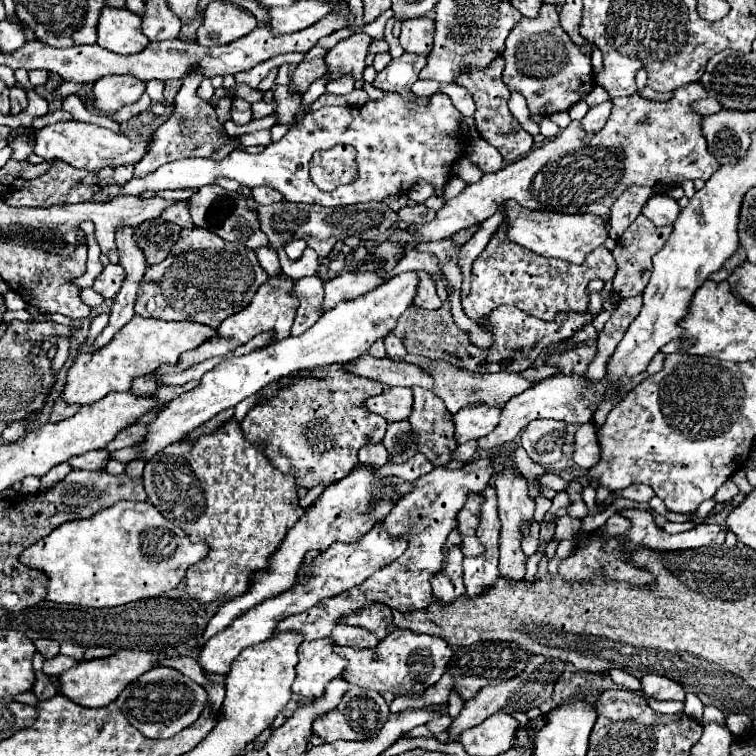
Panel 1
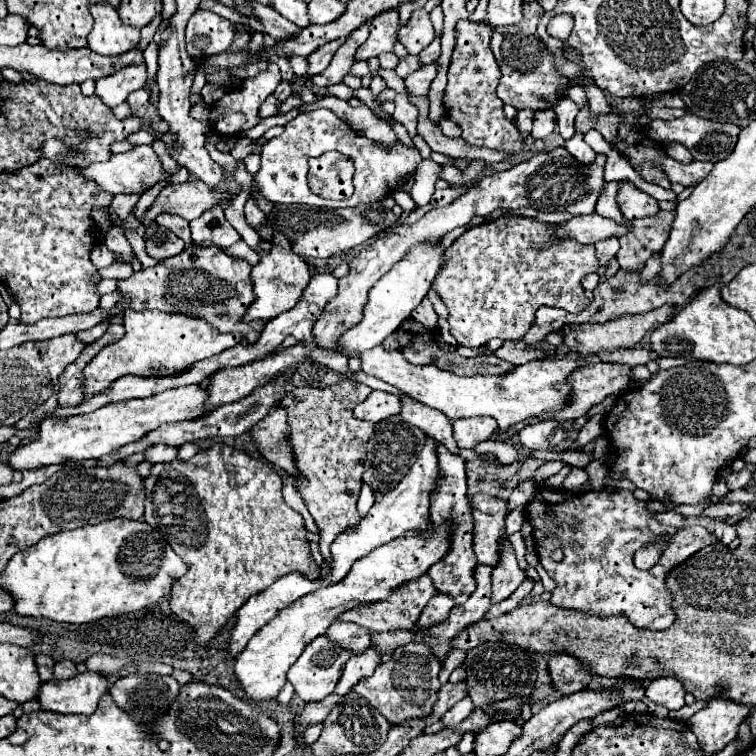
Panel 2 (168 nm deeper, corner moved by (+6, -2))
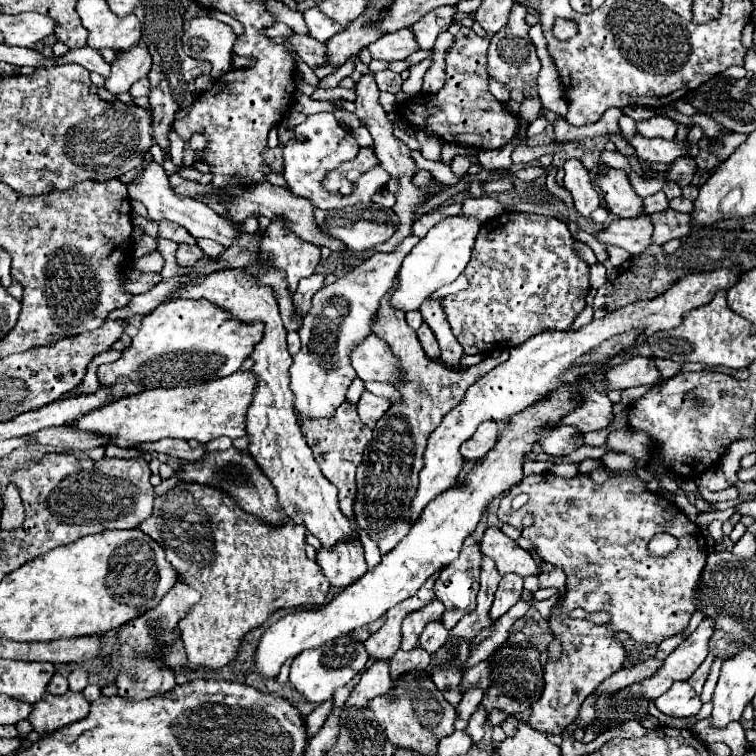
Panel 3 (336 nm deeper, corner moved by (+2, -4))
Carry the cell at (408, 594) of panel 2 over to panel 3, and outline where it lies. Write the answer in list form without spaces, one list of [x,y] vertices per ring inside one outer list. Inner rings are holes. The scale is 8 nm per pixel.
[[[433,599],[429,607],[423,607],[421,611],[413,611],[413,615],[407,615],[401,627],[401,649],[409,651],[417,647],[419,635],[425,629],[425,625],[433,619],[441,619],[441,615],[443,615],[443,603],[439,599]]]

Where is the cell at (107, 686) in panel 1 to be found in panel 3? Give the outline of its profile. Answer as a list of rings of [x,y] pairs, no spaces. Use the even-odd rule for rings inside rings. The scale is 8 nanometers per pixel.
[[[67,691],[65,695],[45,693],[39,703],[33,705],[29,721],[37,733],[51,733],[73,721],[85,719],[91,703],[83,693]]]

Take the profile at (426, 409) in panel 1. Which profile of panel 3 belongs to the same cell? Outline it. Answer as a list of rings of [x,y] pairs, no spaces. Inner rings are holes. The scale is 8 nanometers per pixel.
[[[469,535],[463,543],[459,559],[447,567],[447,571],[439,571],[435,581],[435,597],[443,601],[445,613],[443,623],[447,629],[453,629],[461,617],[473,611],[477,591],[479,591],[479,571],[481,571],[481,551],[479,543],[473,535]]]

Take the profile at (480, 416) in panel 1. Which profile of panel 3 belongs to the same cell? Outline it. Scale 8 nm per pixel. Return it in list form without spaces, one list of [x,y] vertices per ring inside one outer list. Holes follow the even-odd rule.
[[[483,421],[471,439],[467,439],[461,445],[461,455],[465,459],[481,459],[487,451],[493,449],[493,443],[497,443],[497,423],[495,421]]]

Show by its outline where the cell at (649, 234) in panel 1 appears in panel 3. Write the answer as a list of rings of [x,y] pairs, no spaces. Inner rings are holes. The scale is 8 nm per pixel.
[[[665,209],[665,211],[659,211],[659,213],[651,213],[647,217],[655,225],[655,233],[653,233],[653,243],[655,245],[657,243],[667,243],[671,239],[683,239],[691,231],[687,213]]]

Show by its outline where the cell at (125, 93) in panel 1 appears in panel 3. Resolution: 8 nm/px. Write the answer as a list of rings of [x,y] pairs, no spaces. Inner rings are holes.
[[[137,45],[131,51],[117,53],[117,61],[111,63],[111,75],[105,81],[105,89],[111,95],[121,95],[131,89],[131,85],[151,71],[151,55],[145,45]]]

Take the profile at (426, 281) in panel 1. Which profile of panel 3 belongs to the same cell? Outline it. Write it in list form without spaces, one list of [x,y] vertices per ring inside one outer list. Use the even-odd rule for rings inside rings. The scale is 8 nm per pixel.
[[[423,323],[423,325],[417,329],[417,337],[419,337],[419,341],[421,341],[427,357],[437,357],[437,355],[439,355],[439,343],[437,343],[437,339],[435,339],[435,335],[433,335],[433,331],[429,329],[427,323]]]

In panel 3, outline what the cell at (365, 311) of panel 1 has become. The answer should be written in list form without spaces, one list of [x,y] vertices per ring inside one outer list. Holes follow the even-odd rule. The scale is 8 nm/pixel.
[[[467,215],[447,217],[439,221],[403,259],[397,273],[397,287],[389,297],[389,305],[401,311],[417,311],[425,299],[429,299],[439,287],[453,283],[461,271],[467,267],[471,257],[471,247],[481,223]]]

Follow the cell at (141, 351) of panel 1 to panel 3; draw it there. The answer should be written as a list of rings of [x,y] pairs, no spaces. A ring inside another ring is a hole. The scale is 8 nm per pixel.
[[[173,299],[143,317],[141,329],[133,337],[133,345],[125,349],[117,361],[101,365],[97,377],[103,387],[111,387],[119,377],[145,383],[145,387],[197,385],[235,373],[261,337],[261,321],[245,325],[207,299]]]

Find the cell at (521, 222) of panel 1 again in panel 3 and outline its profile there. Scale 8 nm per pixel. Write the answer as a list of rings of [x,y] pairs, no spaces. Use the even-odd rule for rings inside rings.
[[[647,215],[637,219],[615,219],[609,227],[597,231],[597,241],[603,245],[615,245],[625,249],[631,255],[643,253],[651,245],[653,225],[649,223]]]

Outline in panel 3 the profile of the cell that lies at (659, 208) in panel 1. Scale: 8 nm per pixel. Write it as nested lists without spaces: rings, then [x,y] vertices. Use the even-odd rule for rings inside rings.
[[[609,169],[605,175],[597,175],[597,183],[605,195],[607,207],[617,217],[639,217],[645,213],[643,199],[637,197],[625,171]]]

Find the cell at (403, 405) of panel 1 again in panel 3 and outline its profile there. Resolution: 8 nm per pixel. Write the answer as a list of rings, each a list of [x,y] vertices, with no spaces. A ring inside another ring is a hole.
[[[365,391],[357,403],[359,409],[359,419],[367,425],[367,427],[375,427],[375,423],[385,415],[385,411],[391,407],[389,399],[377,397],[369,391]]]

